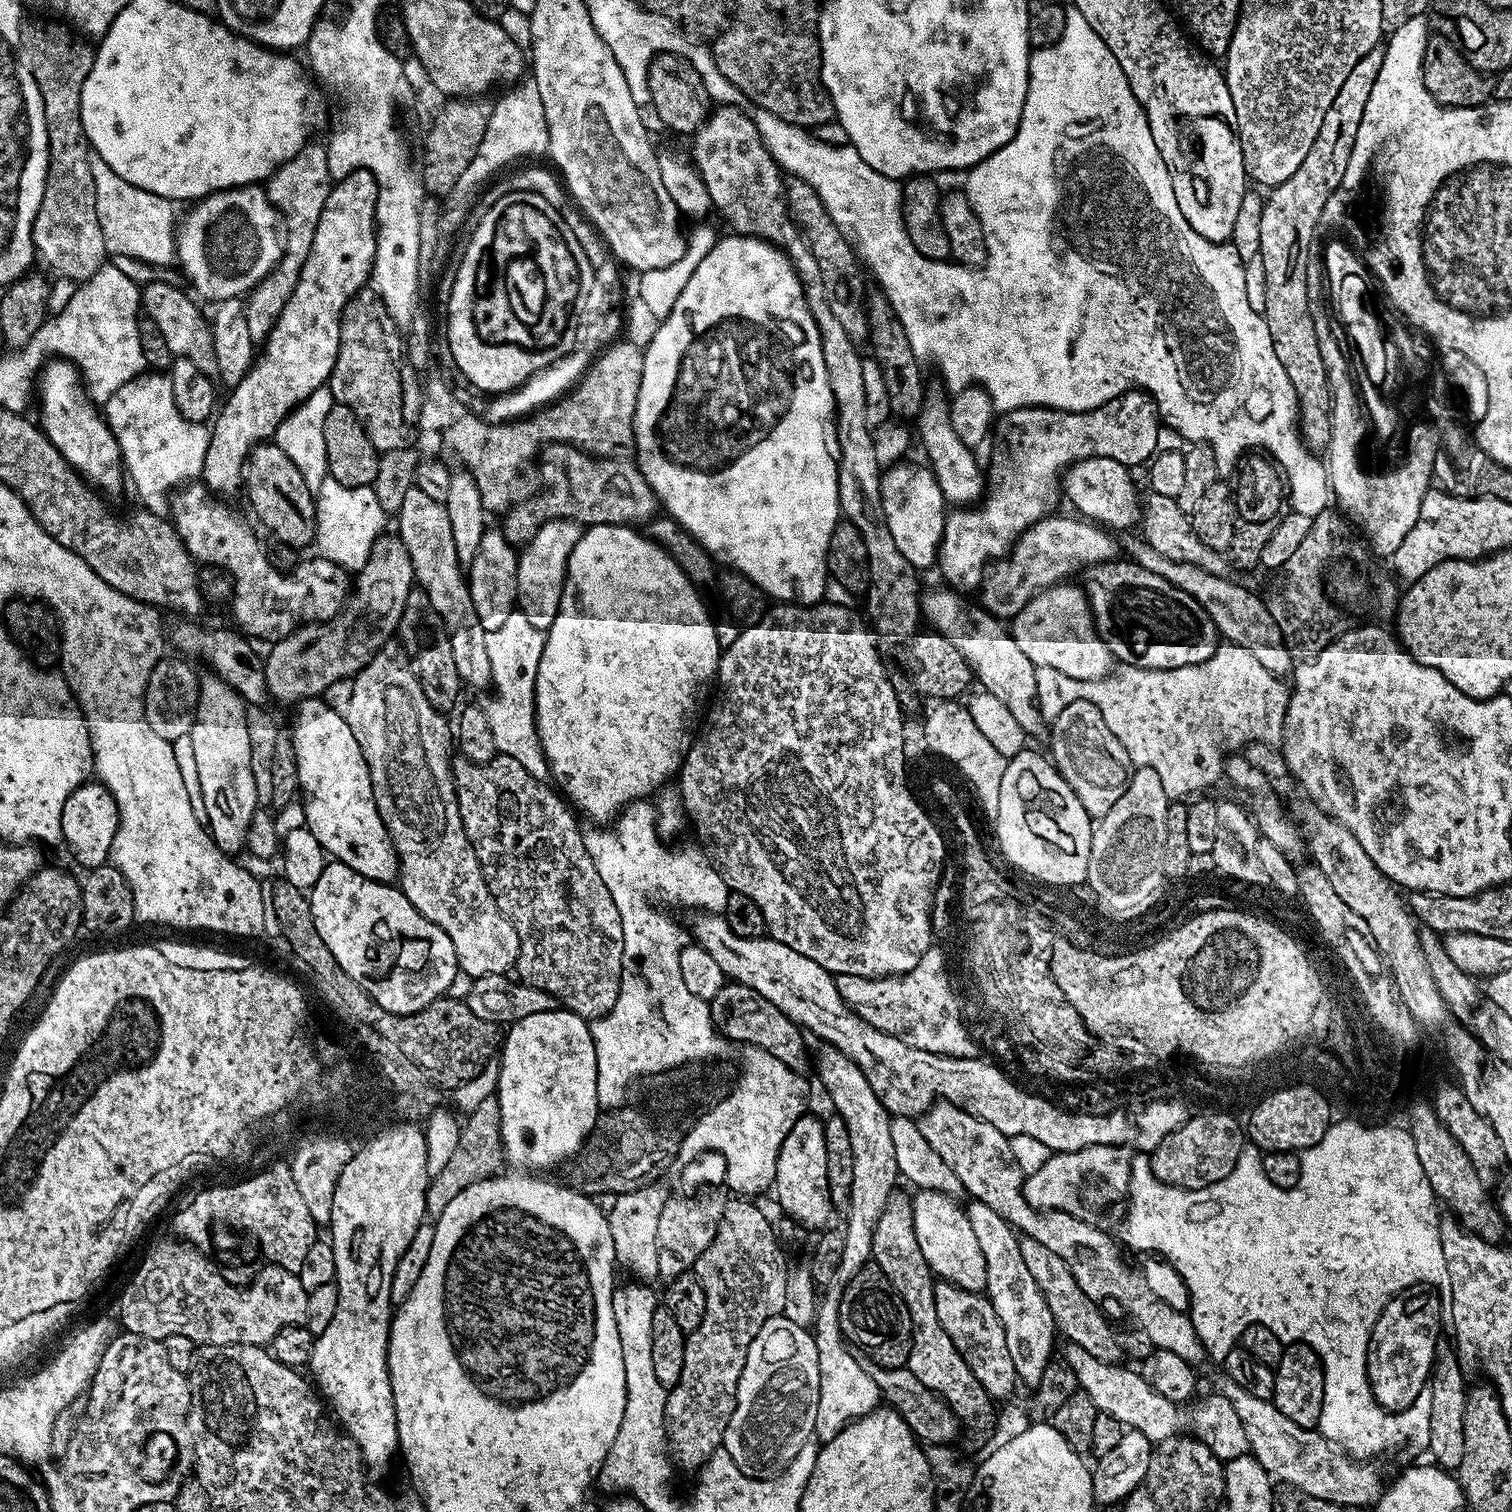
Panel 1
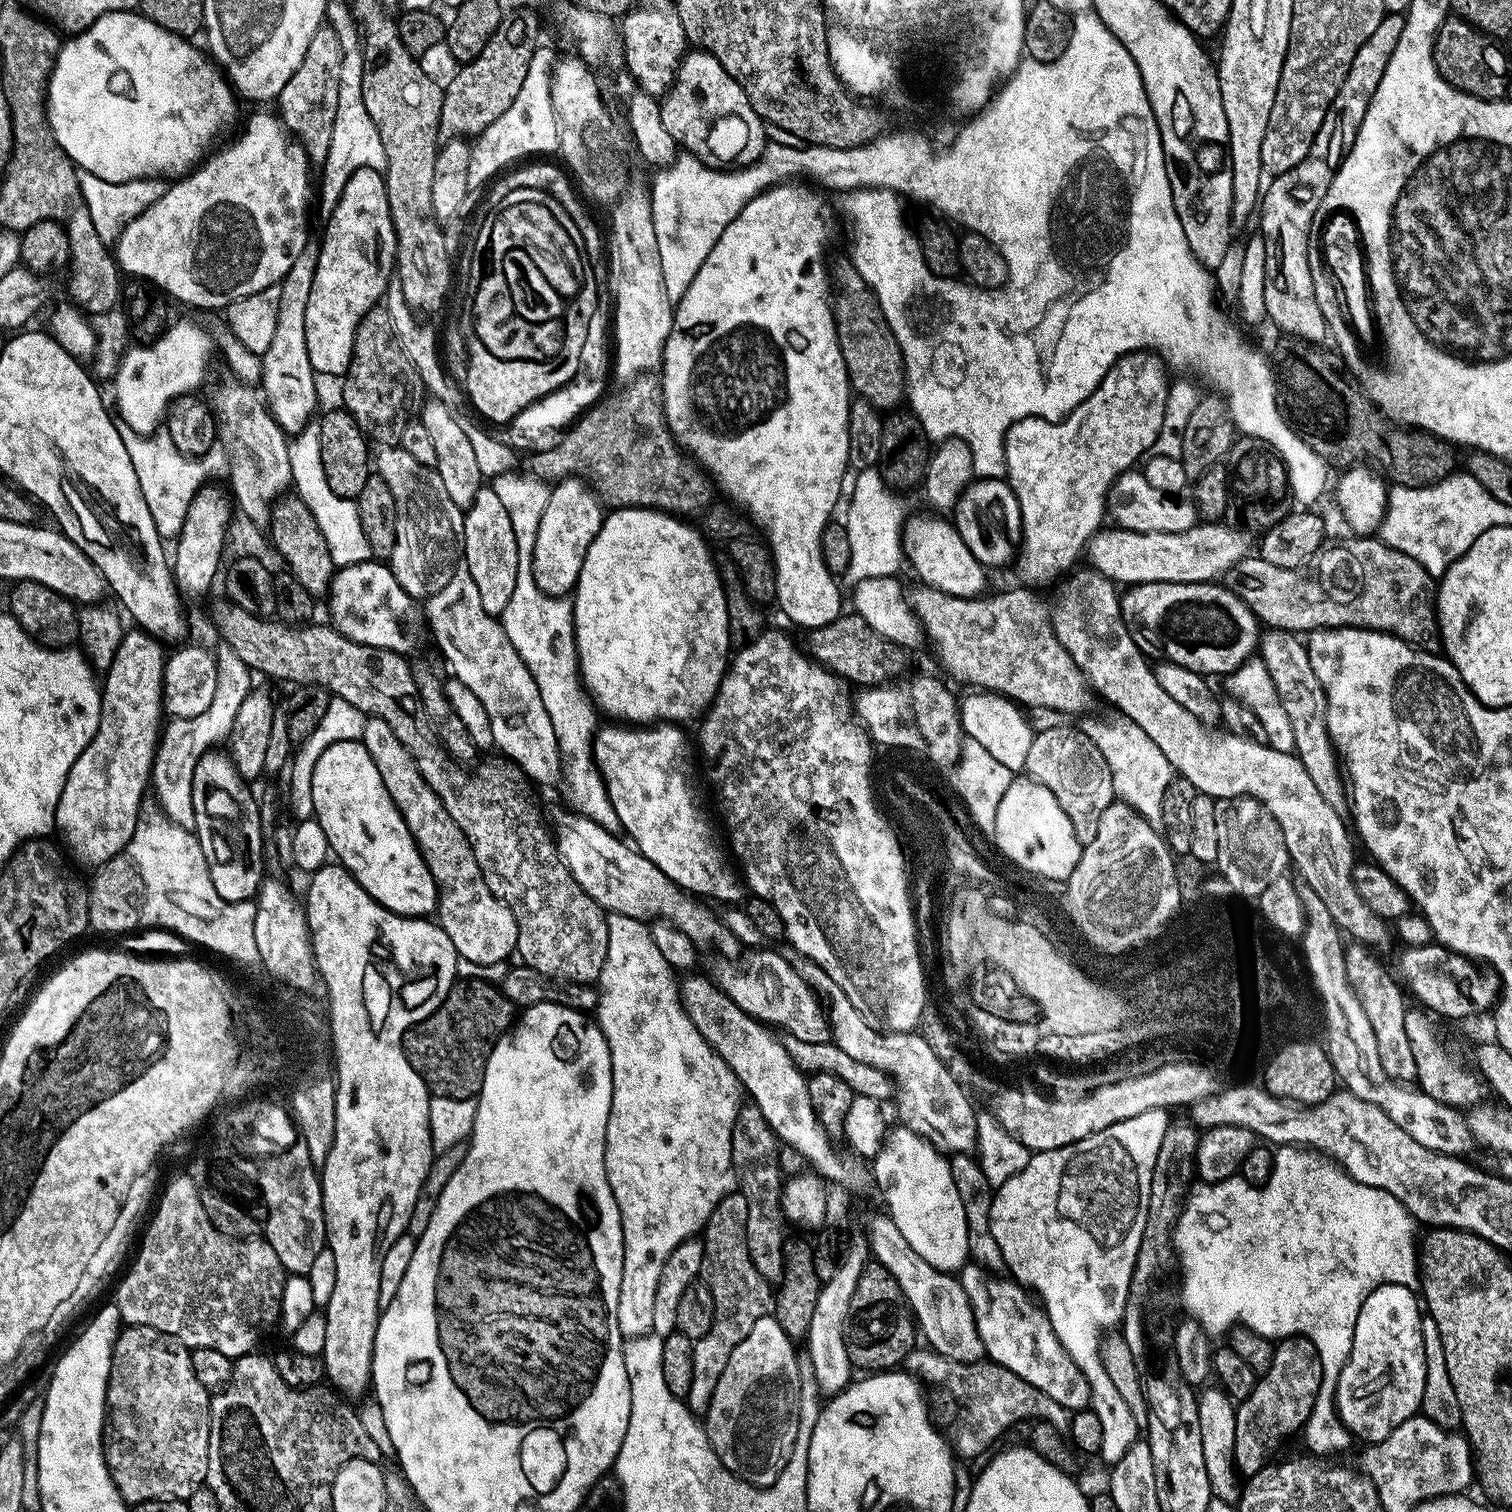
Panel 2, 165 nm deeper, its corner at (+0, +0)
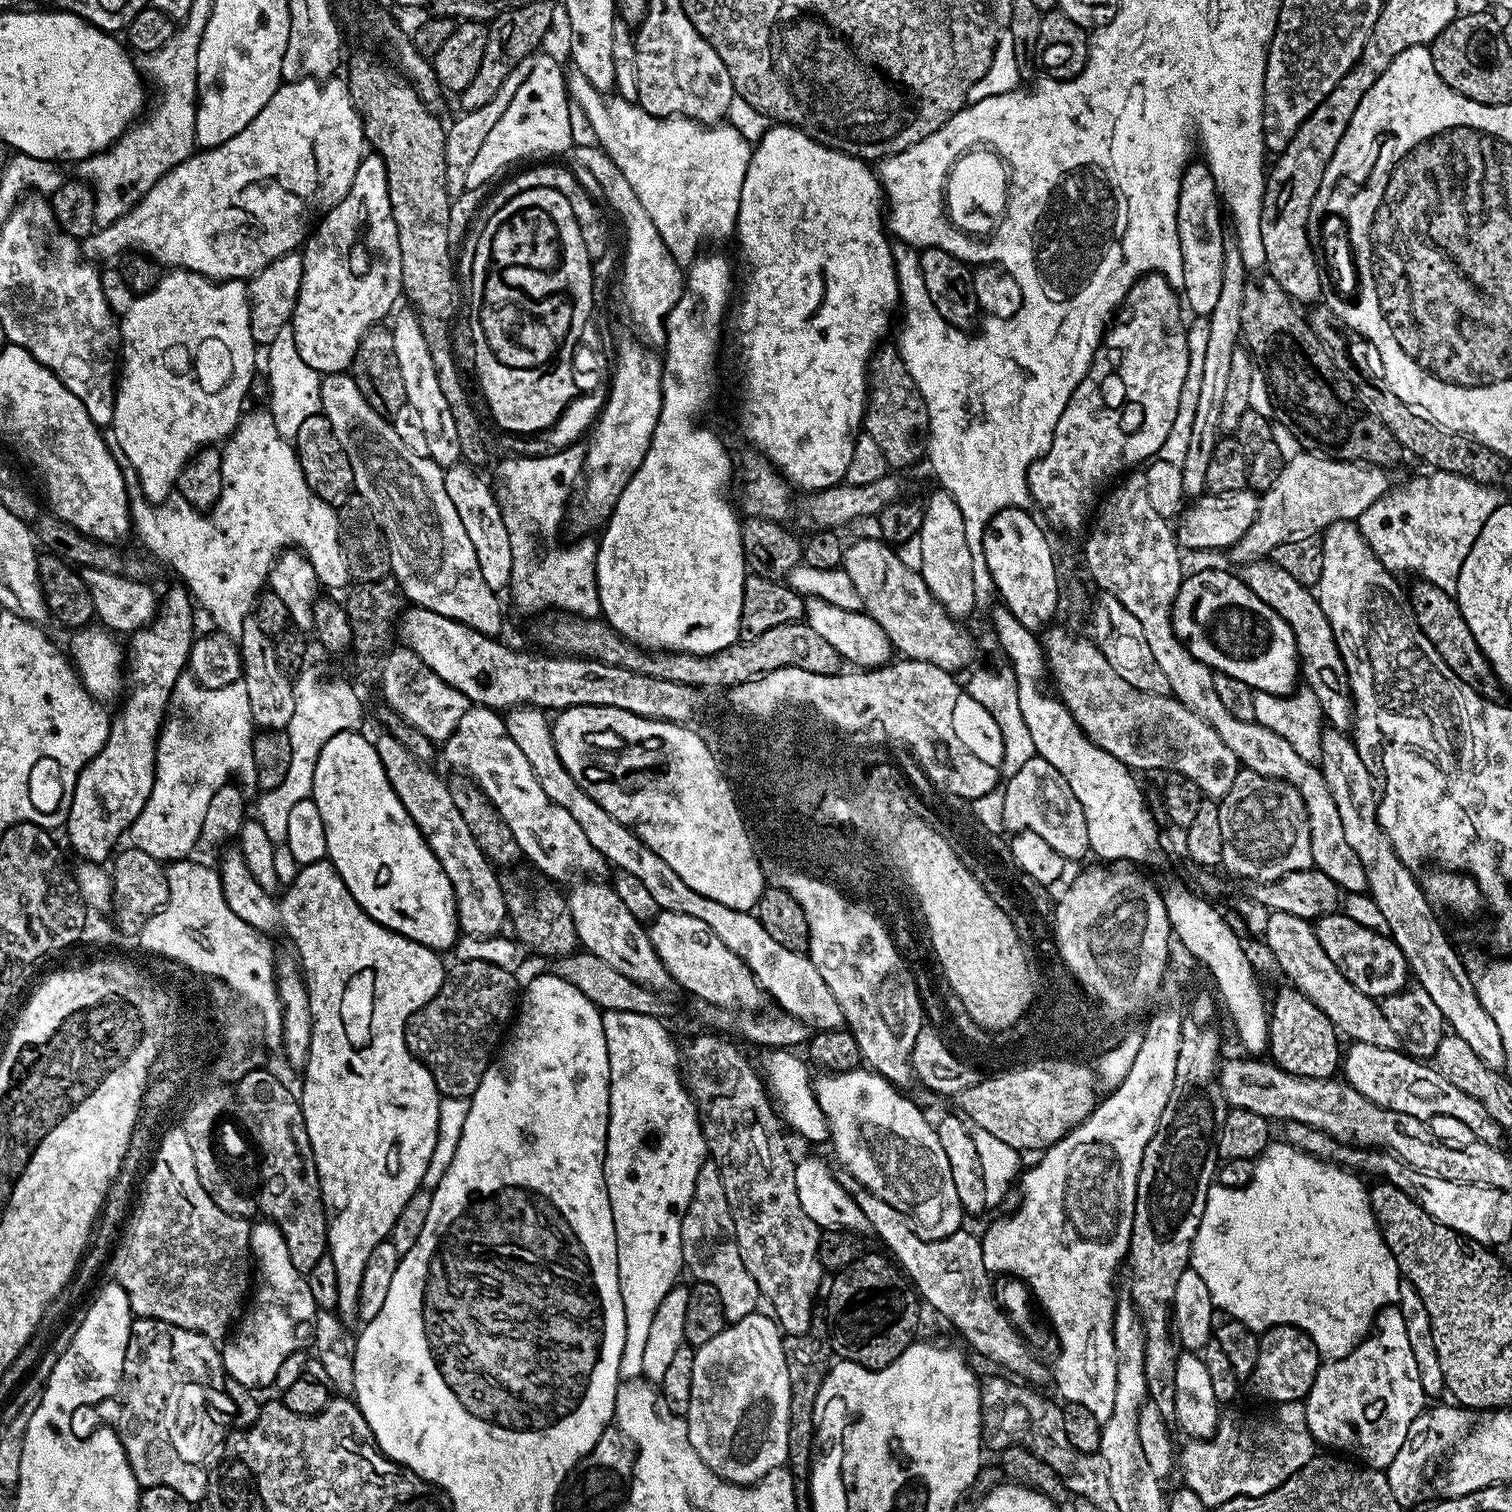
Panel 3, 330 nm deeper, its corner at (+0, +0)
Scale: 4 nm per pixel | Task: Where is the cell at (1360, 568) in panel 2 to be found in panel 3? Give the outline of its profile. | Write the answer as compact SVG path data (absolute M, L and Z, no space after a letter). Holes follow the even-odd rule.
M1416 582L1410 588L1410 599L1420 629L1426 634L1426 638L1430 638L1430 646L1438 650L1442 662L1446 662L1446 666L1450 666L1450 670L1454 670L1454 674L1458 674L1458 678L1466 682L1466 686L1470 686L1485 700L1499 701L1502 696L1500 681L1492 672L1490 662L1482 654L1478 642L1474 642L1474 634L1470 634L1470 626L1466 626L1466 618L1462 618L1462 610L1455 595L1433 584Z

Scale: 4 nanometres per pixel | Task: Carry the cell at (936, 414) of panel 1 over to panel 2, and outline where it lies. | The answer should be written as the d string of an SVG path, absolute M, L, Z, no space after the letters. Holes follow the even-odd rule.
M973 479L956 504L954 523L970 554L974 554L974 558L978 558L978 562L983 564L985 569L1000 568L1003 564L1008 564L1011 560L1013 563L1017 559L1024 539L1024 527L1018 498L1008 485L1007 479Z

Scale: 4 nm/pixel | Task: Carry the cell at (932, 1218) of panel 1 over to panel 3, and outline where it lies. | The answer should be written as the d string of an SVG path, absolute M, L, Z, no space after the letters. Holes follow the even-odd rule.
M864 1066L852 1072L817 1075L814 1087L818 1106L828 1120L830 1145L851 1179L882 1198L882 1202L890 1202L894 1210L907 1214L916 1233L924 1240L950 1238L950 1234L961 1231L963 1224L960 1223L966 1219L966 1213L950 1174L950 1161L942 1150L942 1142L938 1142L933 1121L924 1117L923 1110L910 1097L903 1096L900 1093L903 1091L886 1077Z

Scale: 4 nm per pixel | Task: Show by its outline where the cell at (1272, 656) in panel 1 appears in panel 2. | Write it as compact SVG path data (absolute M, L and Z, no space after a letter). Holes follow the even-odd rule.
M1268 628L1261 635L1258 645L1259 659L1263 660L1266 670L1270 670L1270 678L1274 678L1274 688L1282 698L1282 706L1290 717L1290 726L1294 729L1294 755L1306 766L1306 774L1314 778L1314 786L1318 786L1318 794L1334 806L1334 810L1344 814L1350 808L1350 796L1346 791L1346 780L1342 775L1340 757L1326 726L1326 694L1322 690L1322 682L1318 682L1318 674L1314 674L1314 666L1310 666L1308 645L1295 632L1283 632L1281 628Z

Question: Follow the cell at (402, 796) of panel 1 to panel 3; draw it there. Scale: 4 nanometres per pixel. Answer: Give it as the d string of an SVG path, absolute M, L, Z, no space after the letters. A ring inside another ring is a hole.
M387 734L375 737L378 758L382 758L382 770L386 770L386 778L398 794L402 806L406 806L406 814L418 826L422 838L430 846L434 858L446 870L446 878L452 883L452 893L456 899L456 923L459 931L466 936L494 936L505 927L509 919L508 904L504 900L504 885L501 877L496 877L497 869L491 860L487 860L474 842L474 834L470 834L470 826L466 826L462 814L458 814L458 806L454 806L450 798L450 790L443 779L439 780L428 769L429 765L419 760L398 738Z

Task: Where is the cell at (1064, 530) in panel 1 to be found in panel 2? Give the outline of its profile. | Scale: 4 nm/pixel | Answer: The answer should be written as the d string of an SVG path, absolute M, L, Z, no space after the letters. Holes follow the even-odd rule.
M1198 522L1190 530L1178 534L1127 532L1119 526L1111 527L1105 527L1089 540L1086 556L1087 559L1092 559L1090 564L1095 571L1120 586L1146 582L1163 584L1216 582L1235 564L1245 560L1254 548L1254 540L1252 542L1248 537L1251 535L1239 527L1231 528L1228 522Z

